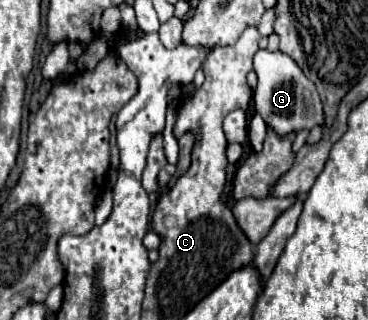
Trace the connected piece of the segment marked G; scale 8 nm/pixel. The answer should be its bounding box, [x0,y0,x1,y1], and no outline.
[255,49,325,135]

